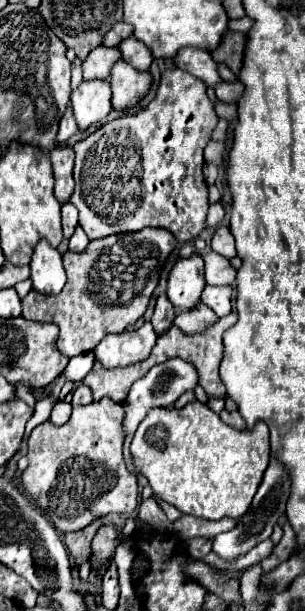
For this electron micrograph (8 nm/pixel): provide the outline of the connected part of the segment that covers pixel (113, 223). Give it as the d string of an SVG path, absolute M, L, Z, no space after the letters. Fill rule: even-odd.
M180 68L162 72L160 88L154 100L140 112L106 122L88 138L74 144L73 178L76 190L70 202L78 208L78 224L90 236L90 240L110 234L138 232L142 228L164 228L176 234L178 242L198 238L204 230L208 212L208 188L202 178L204 146L210 140L210 132L216 126L218 116L214 104L206 96L206 84Z

